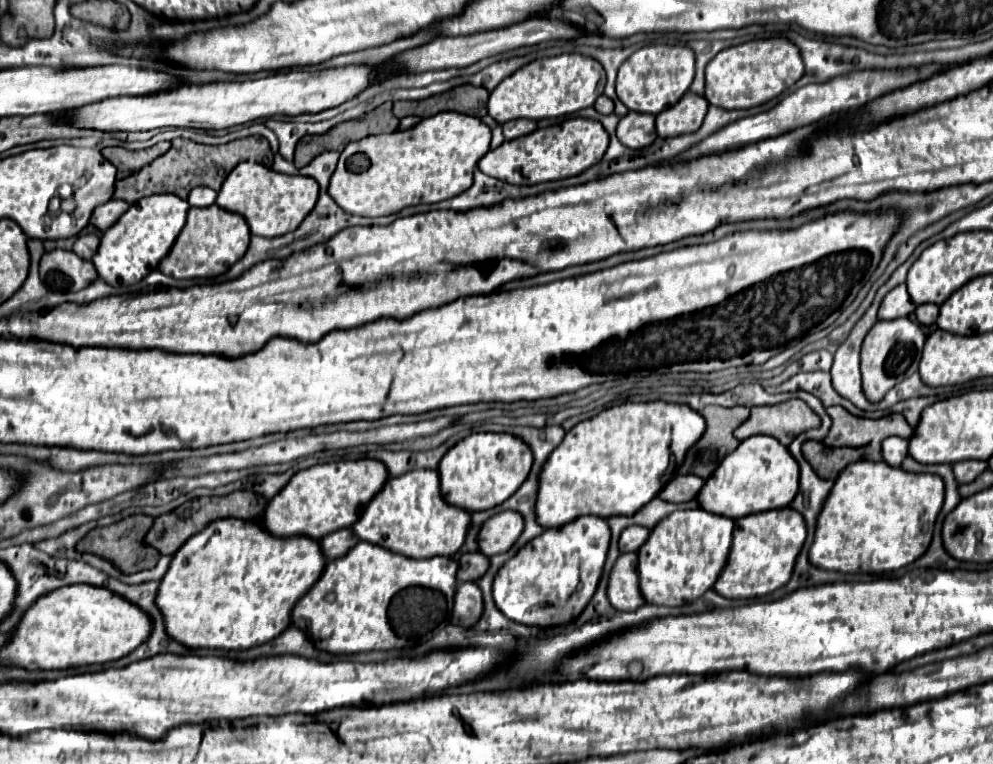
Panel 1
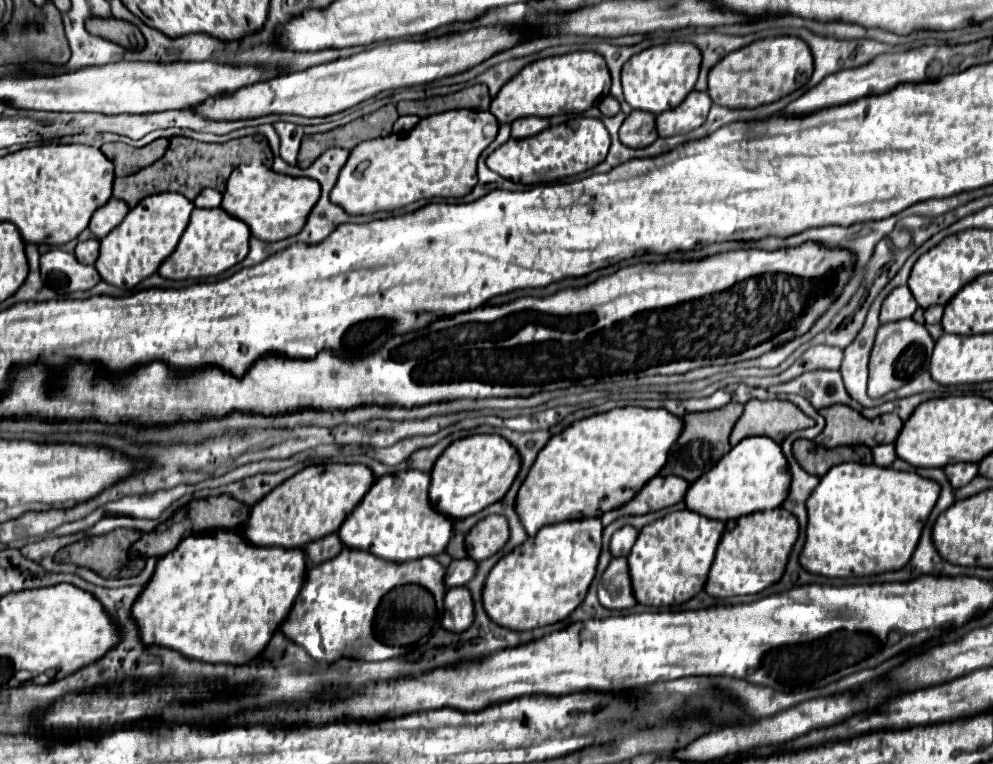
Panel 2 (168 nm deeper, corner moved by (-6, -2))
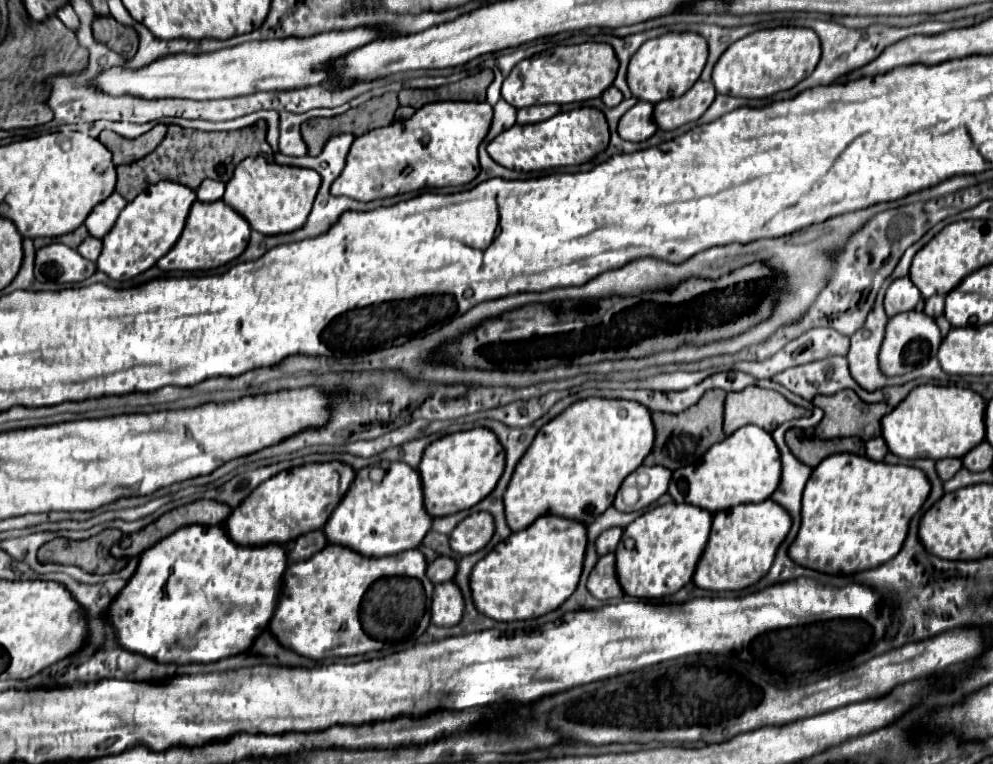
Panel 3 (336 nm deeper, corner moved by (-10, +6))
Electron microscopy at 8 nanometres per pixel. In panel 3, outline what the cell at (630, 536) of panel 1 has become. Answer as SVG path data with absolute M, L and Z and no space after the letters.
M609 528L609 530L601 532L601 534L597 536L597 540L595 540L597 554L603 556L603 554L607 554L607 552L615 552L615 548L617 548L617 544L619 544L619 540L621 540L621 534L623 534L621 528Z

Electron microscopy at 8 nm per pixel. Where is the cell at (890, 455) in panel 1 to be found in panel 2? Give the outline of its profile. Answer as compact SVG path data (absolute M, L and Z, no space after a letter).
M879 444L873 448L873 458L875 458L875 464L879 466L891 466L897 458L895 454L895 446L893 444Z

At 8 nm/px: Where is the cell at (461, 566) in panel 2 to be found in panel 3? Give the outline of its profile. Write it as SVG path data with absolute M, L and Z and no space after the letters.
M437 556L433 562L427 564L427 578L433 584L453 580L455 572L457 572L457 564L451 558L447 558L447 556Z

